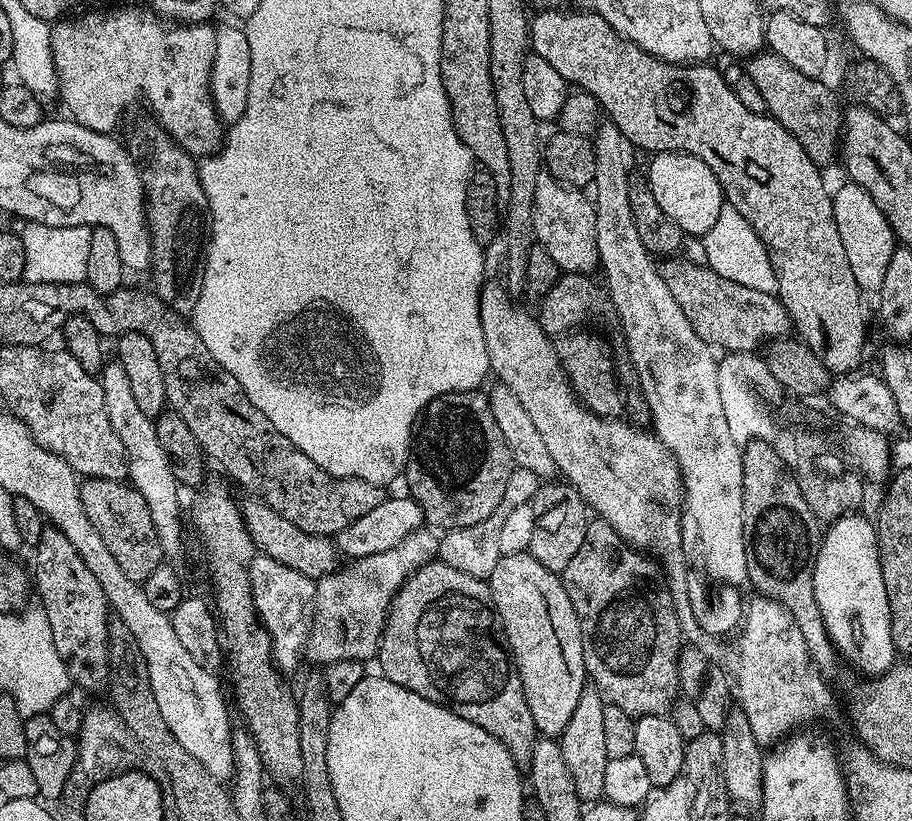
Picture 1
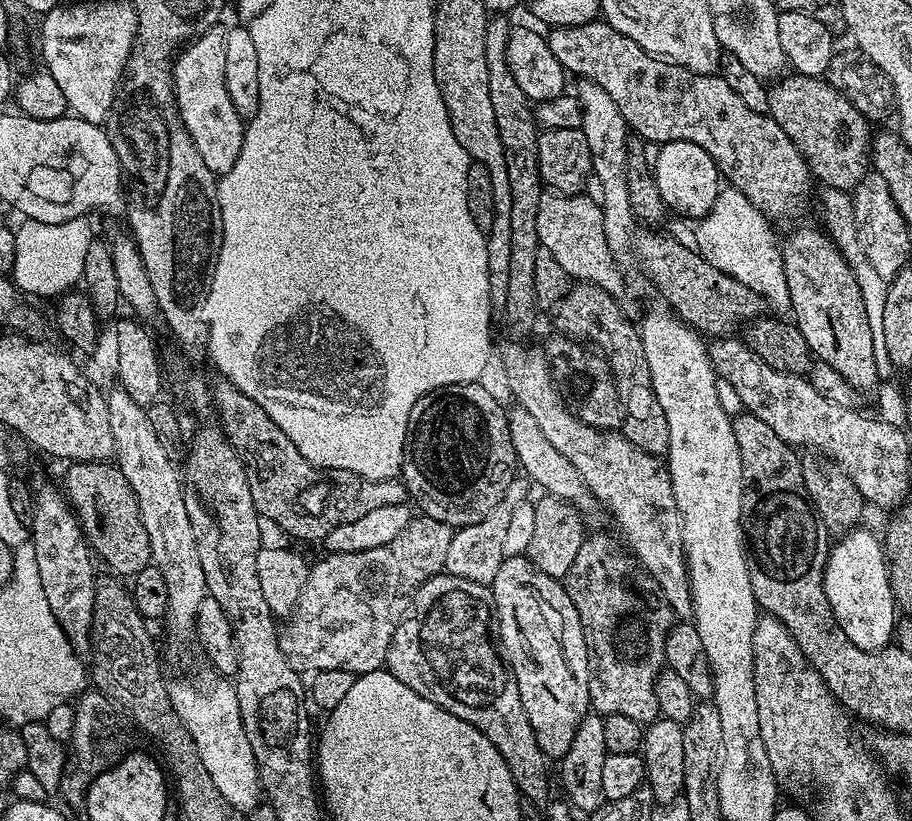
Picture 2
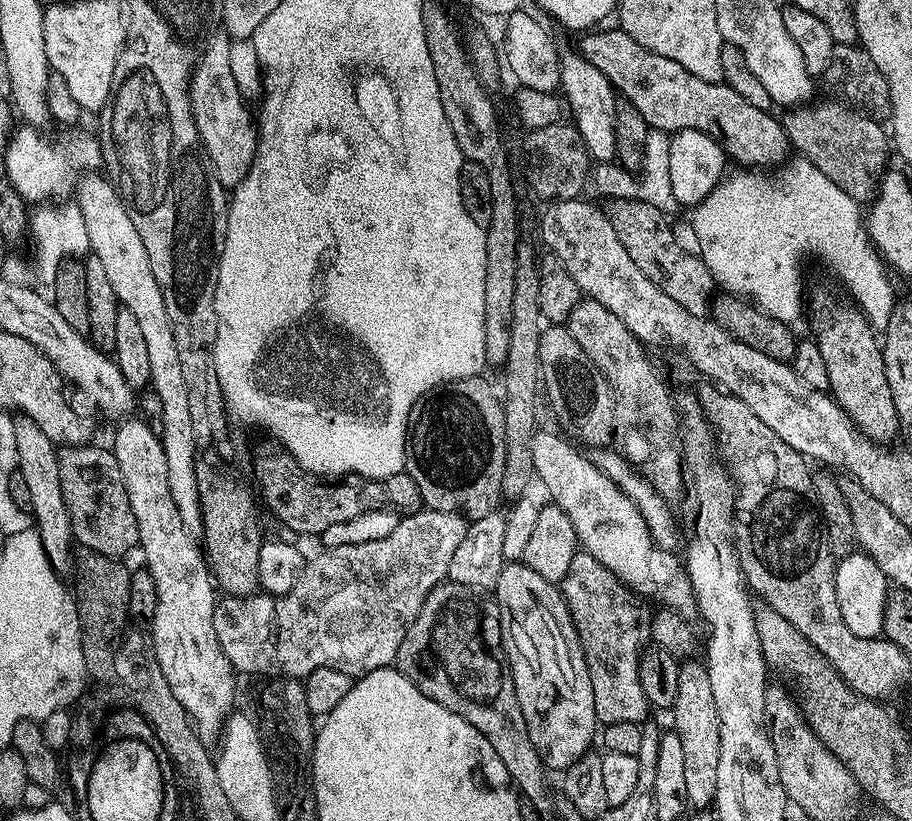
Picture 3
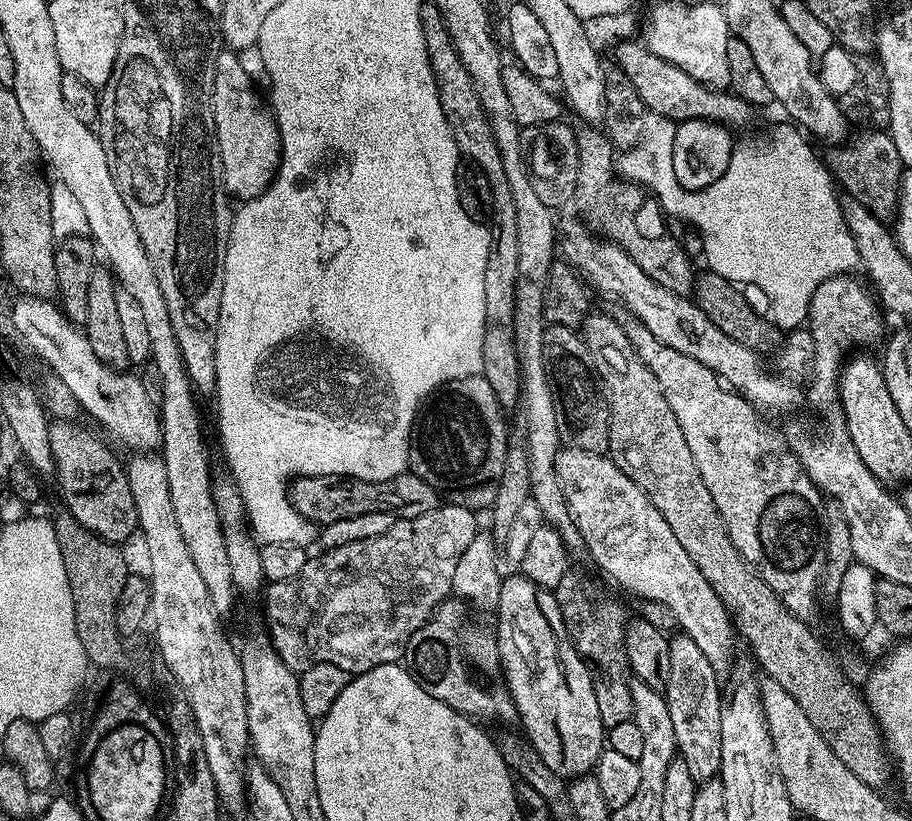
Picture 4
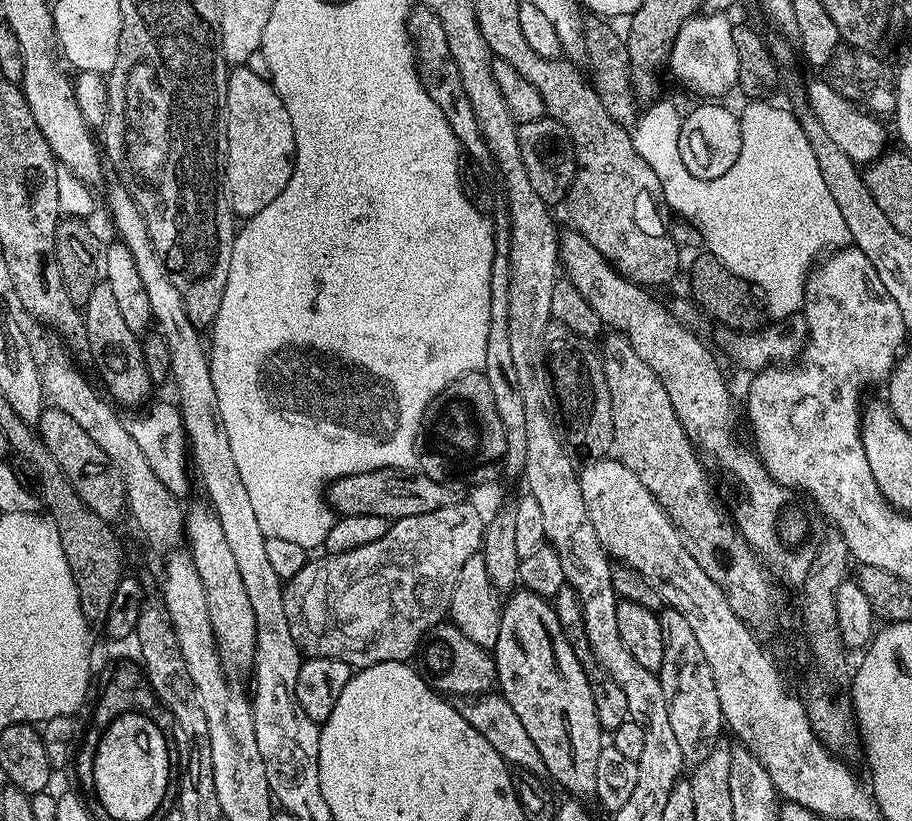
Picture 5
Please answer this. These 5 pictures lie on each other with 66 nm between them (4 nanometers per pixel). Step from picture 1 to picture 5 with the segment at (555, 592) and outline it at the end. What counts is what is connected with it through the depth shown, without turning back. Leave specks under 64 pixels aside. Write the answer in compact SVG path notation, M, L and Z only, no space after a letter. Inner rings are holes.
M516 590L503 601L494 659L499 695L504 696L510 706L514 706L514 714L518 714L526 734L534 738L534 746L538 746L538 754L542 754L542 762L546 762L548 776L556 779L568 791L569 797L581 802L587 801L587 796L588 799L595 797L598 786L598 754L606 744L605 741L600 741L602 729L592 697L594 684L593 681L588 681L588 676L584 673L587 672L585 665L574 654L566 634L562 634L555 607L545 597L527 590Z

